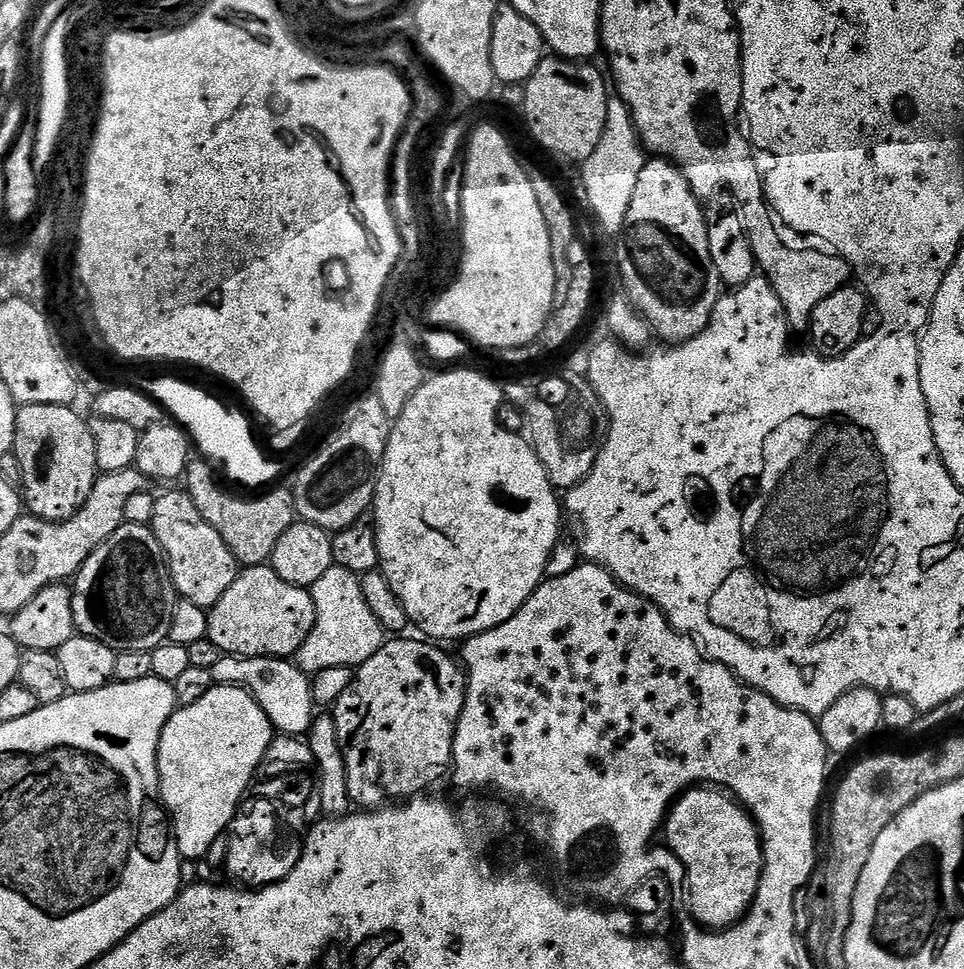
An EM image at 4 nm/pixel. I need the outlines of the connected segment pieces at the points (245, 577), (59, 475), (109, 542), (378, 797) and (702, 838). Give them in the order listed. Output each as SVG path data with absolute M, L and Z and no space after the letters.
M248 566L237 575L236 580L218 598L218 602L208 612L208 640L218 646L225 657L243 658L245 656L295 657L306 642L310 630L316 625L316 607L311 591L299 588L290 582L282 582L271 566Z
M22 404L16 410L14 451L22 466L22 496L31 515L43 520L68 520L90 498L98 475L94 434L89 421L66 404Z
M126 522L121 528L114 530L114 534L110 534L110 538L106 538L106 542L102 542L98 550L94 550L94 554L90 554L88 561L74 577L72 605L76 632L110 646L116 653L122 650L146 650L152 653L168 640L170 618L174 618L177 599L168 561L165 560L162 546L151 527Z
M408 638L385 639L384 645L378 650L378 654L374 654L374 658L370 658L365 664L361 664L359 668L355 669L352 684L346 690L346 694L342 694L342 698L338 698L338 702L334 706L338 742L348 767L348 799L353 805L359 806L364 810L383 808L391 805L393 802L407 802L421 794L427 793L429 791L428 787L431 784L438 783L443 776L445 779L446 773L452 768L456 723L460 720L460 715L466 702L466 694L468 693L467 675L463 667L458 663L457 657L455 660L454 657L447 656L440 649L443 647L437 646L424 638L419 638L420 640L404 639Z
M693 786L668 809L662 837L691 878L695 910L707 928L731 928L750 910L764 869L764 845L751 812L720 786Z

